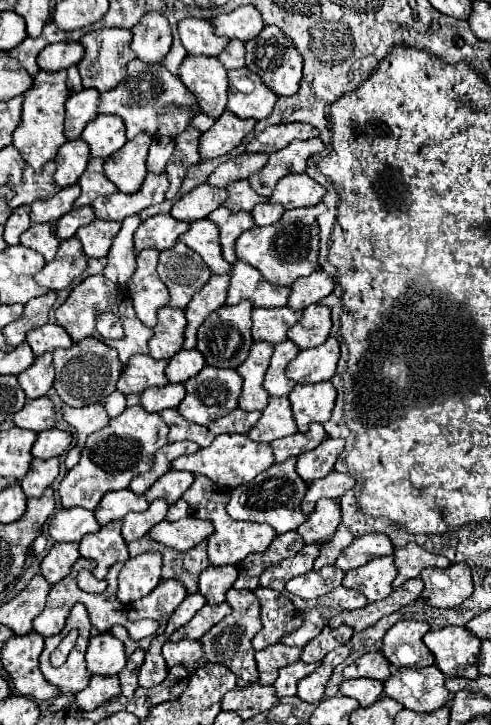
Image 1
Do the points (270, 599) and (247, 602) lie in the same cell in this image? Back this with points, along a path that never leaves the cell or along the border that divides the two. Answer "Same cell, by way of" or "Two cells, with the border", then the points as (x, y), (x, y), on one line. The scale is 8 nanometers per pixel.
Two cells, with the border (254, 591), (255, 596), (257, 596), (260, 602), (260, 619), (262, 622), (261, 630), (255, 634), (252, 641), (253, 648), (256, 651)

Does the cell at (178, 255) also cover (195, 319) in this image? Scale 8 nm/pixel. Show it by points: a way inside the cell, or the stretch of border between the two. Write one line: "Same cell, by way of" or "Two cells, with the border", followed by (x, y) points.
Two cells, with the border (184, 310), (192, 302), (193, 296), (212, 278), (212, 275)

